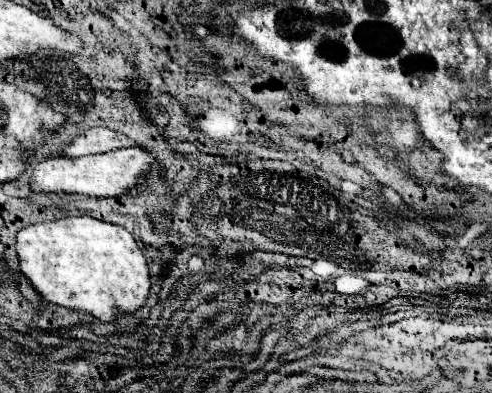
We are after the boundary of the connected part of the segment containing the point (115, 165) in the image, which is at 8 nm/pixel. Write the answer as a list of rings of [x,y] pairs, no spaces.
[[[139,147],[115,149],[97,155],[85,155],[79,159],[69,157],[51,157],[35,161],[31,175],[31,191],[33,193],[77,193],[87,197],[111,197],[127,193],[139,179],[141,173],[149,171],[155,159]]]

